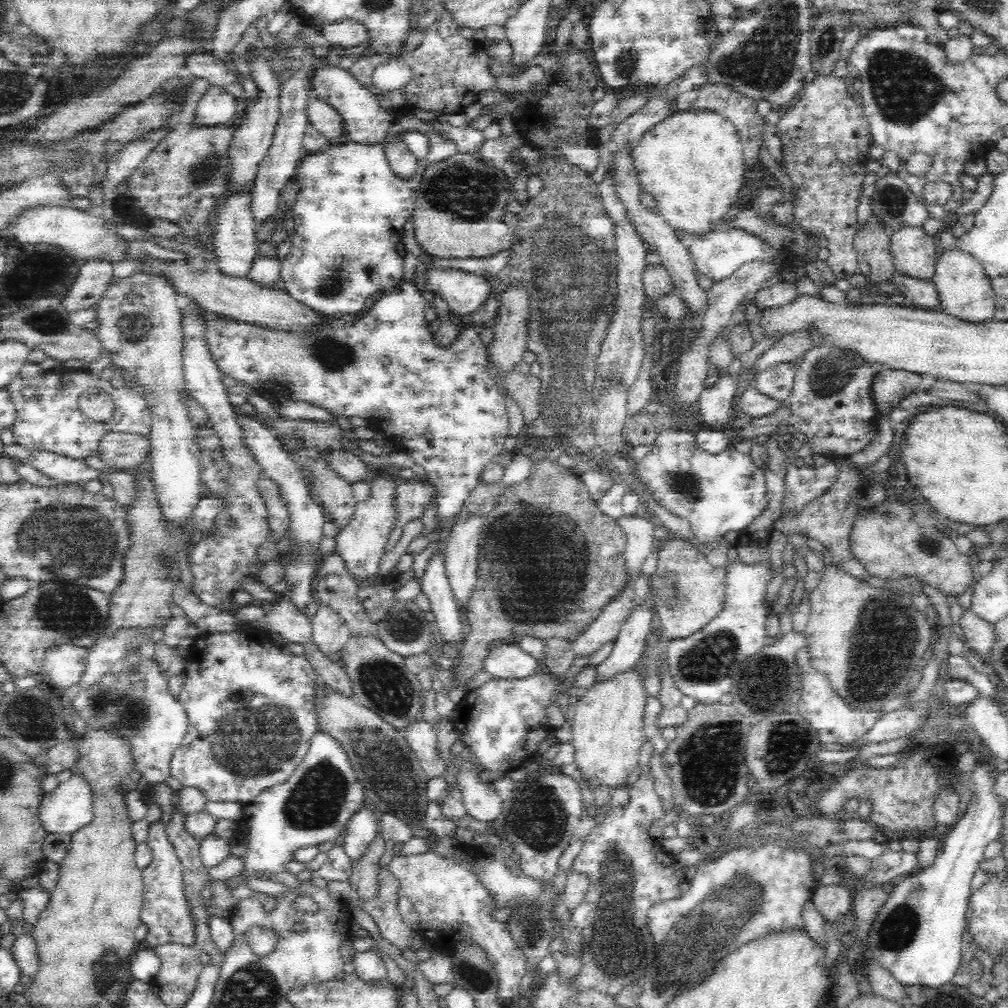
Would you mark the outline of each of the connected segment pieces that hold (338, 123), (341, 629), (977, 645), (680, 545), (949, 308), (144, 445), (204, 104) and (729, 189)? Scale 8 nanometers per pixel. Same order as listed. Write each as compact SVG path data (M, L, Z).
M320 98L308 101L307 115L311 127L320 133L328 144L334 140L340 143L346 137L343 118L336 109Z
M319 605L311 620L313 643L322 654L337 658L339 651L350 636L350 629L339 615L328 606Z
M965 611L961 620L967 646L979 659L989 658L995 645L995 628L973 611Z
M675 537L662 544L649 584L655 616L669 638L684 638L702 630L722 611L725 576L726 568L712 566L690 540Z
M957 244L940 249L932 281L939 294L941 310L944 313L970 323L984 323L992 319L996 297L991 280L982 263L964 252Z
M106 432L98 442L97 456L106 464L105 470L131 471L140 468L148 460L150 455L150 443L148 436L122 432Z
M208 86L198 103L194 124L198 127L232 126L238 116L236 99L221 86Z
M690 109L680 110L671 113L662 122L658 122L648 133L642 135L636 146L632 148L633 165L638 173L641 189L644 189L648 194L651 194L656 200L658 213L662 218L673 228L678 231L684 230L688 234L702 235L712 229L712 222L716 222L720 216L724 216L730 211L731 205L734 205L738 200L738 190L742 188L745 182L745 174L747 173L747 164L744 160L744 149L739 137L738 130L721 114L708 109Z

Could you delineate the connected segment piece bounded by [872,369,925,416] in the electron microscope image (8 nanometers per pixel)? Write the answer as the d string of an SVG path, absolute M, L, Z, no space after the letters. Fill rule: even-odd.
M885 369L880 371L872 384L872 393L878 416L888 414L897 401L916 392L925 378L915 372Z

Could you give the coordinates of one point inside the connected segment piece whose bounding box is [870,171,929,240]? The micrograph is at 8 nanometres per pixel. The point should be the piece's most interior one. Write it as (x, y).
(893, 203)

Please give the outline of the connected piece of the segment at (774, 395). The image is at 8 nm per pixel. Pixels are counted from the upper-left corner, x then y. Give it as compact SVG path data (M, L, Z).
M780 363L758 376L754 386L765 396L786 403L793 390L794 376L789 363Z

